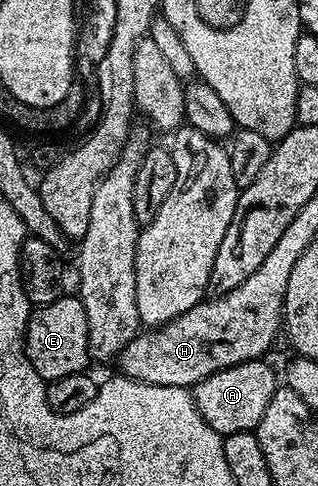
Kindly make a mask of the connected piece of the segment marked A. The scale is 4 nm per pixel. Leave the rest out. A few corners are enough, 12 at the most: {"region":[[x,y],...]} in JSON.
{"region":[[266,360],[218,369],[193,387],[222,433],[261,423],[277,382]]}

